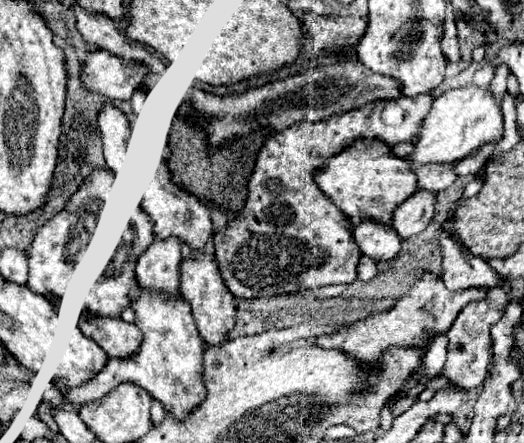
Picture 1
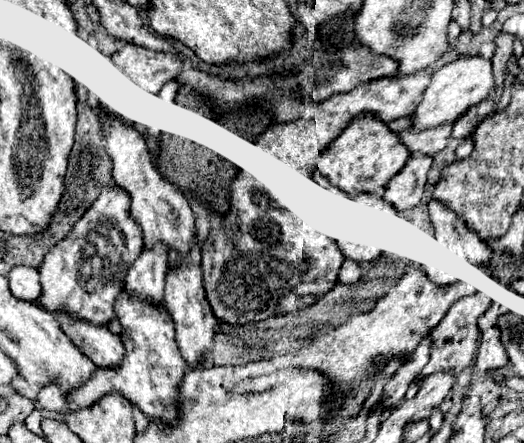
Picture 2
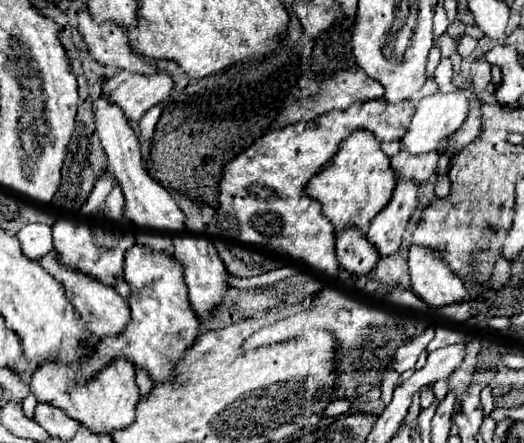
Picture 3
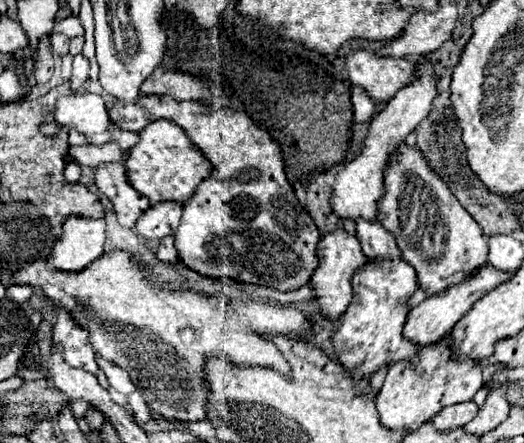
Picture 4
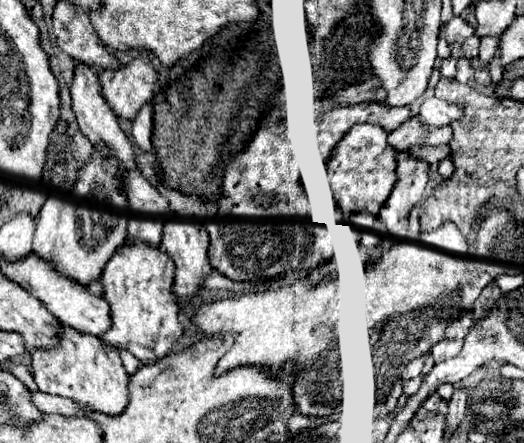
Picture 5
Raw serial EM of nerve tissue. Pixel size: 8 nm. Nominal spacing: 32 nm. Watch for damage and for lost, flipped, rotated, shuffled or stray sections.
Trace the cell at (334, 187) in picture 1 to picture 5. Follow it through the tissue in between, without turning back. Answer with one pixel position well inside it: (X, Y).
(362, 168)

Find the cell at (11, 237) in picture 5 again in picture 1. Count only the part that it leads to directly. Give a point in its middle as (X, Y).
(12, 263)

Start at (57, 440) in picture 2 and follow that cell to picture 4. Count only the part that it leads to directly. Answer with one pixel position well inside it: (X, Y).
(458, 415)

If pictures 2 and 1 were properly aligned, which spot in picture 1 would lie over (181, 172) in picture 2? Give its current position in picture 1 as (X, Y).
(195, 174)

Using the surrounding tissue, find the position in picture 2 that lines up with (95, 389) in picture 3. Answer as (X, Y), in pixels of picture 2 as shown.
(95, 409)

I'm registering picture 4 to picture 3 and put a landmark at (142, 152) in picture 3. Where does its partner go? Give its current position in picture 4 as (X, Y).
(365, 135)

